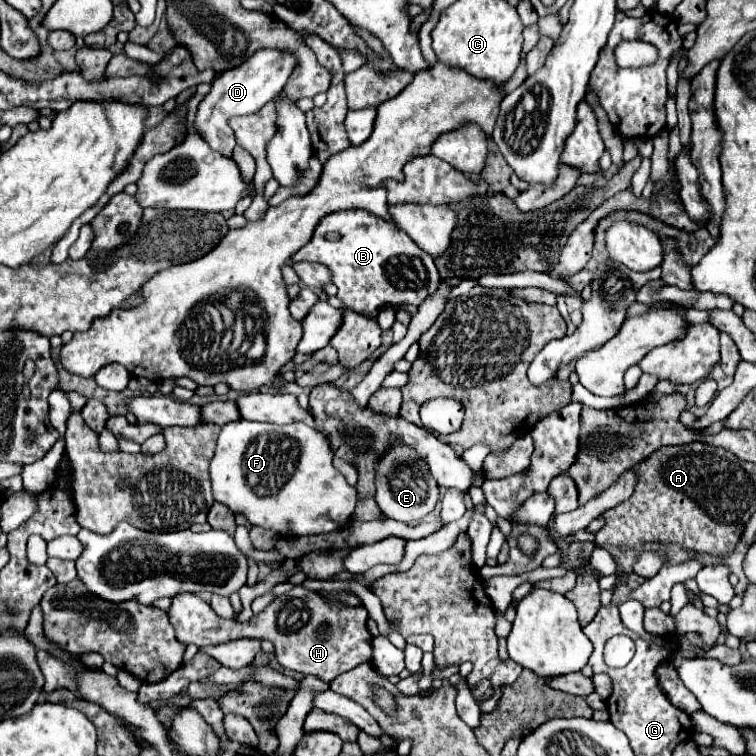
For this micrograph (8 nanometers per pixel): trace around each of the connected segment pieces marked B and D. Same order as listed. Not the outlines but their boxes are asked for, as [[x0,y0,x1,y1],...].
[[292,209,440,315],[194,49,296,157]]

